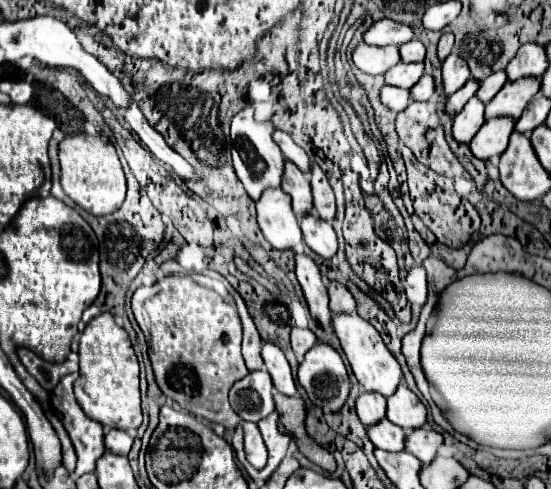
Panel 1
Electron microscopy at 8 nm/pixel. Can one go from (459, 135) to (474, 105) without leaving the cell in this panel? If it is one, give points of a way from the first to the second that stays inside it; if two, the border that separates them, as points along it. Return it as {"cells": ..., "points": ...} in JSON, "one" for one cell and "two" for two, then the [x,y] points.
{"cells":"one","points":[[470,120]]}

